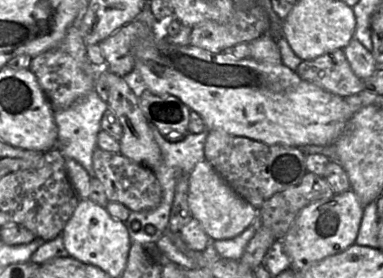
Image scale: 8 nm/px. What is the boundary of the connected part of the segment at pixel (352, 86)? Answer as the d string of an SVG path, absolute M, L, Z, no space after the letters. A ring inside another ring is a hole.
M336 49L312 60L302 61L295 71L300 78L342 97L366 89L353 72L344 52Z

